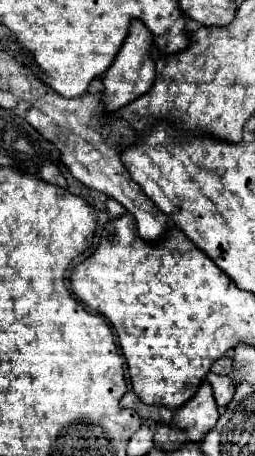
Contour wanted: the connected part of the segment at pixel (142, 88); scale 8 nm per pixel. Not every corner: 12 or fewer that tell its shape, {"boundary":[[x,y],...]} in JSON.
{"boundary":[[133,19],[103,75],[105,109],[117,111],[153,87],[155,41]]}

